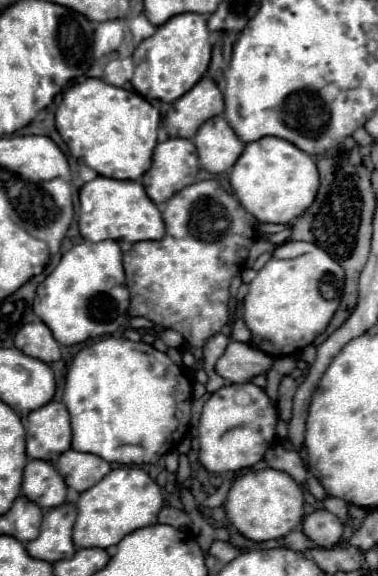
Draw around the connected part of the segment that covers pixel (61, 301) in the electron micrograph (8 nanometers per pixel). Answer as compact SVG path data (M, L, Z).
M83 241L63 253L59 265L37 287L33 311L53 331L53 337L63 345L77 345L87 339L115 333L127 317L129 291L121 263L117 241L91 243Z

